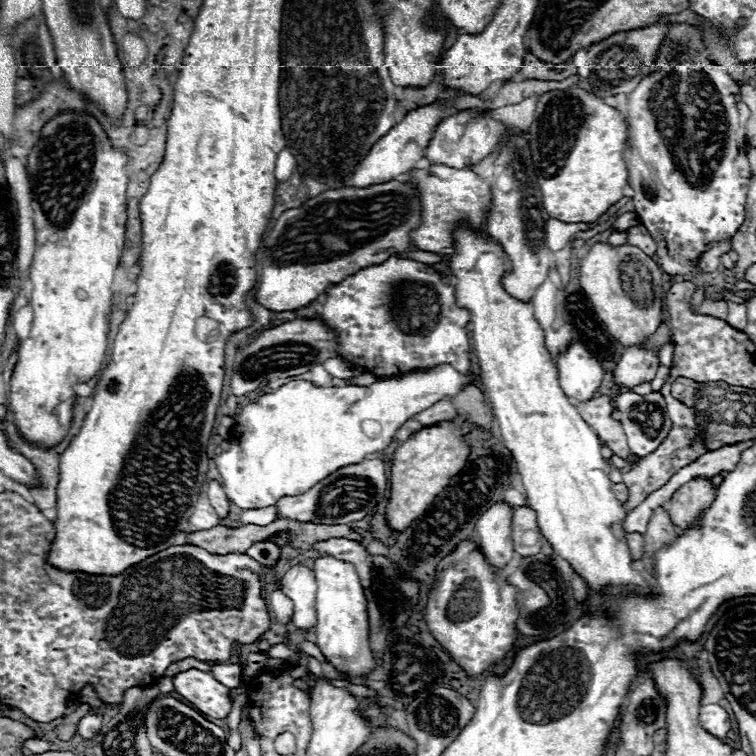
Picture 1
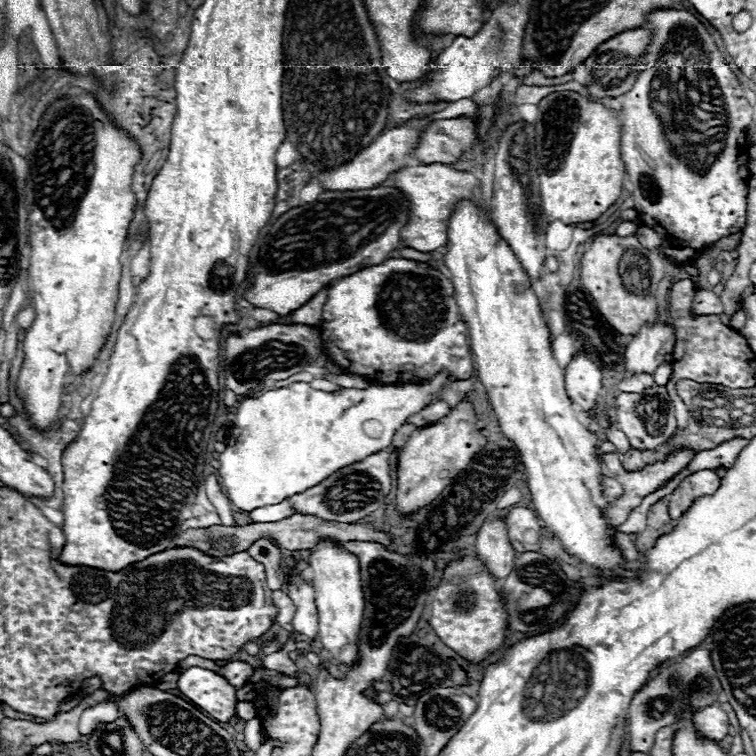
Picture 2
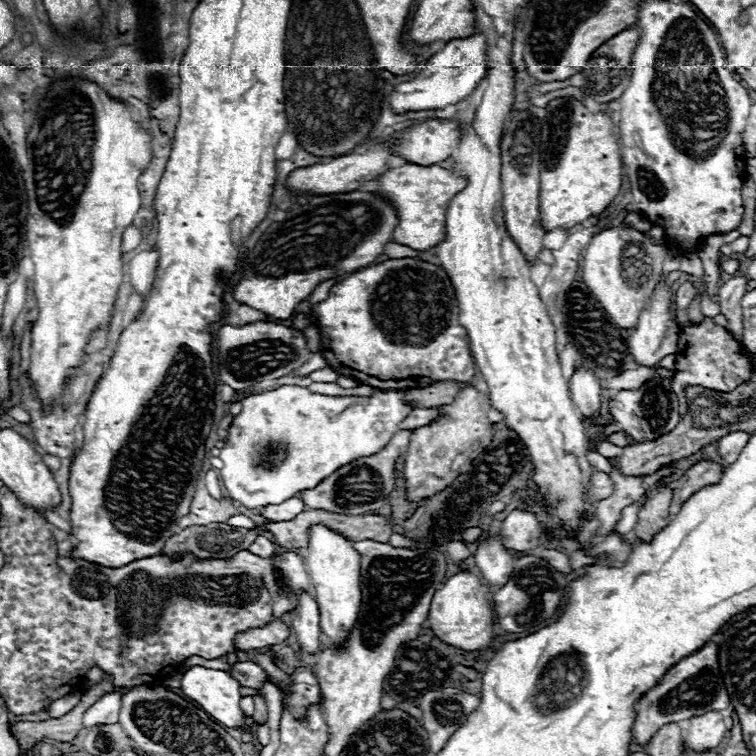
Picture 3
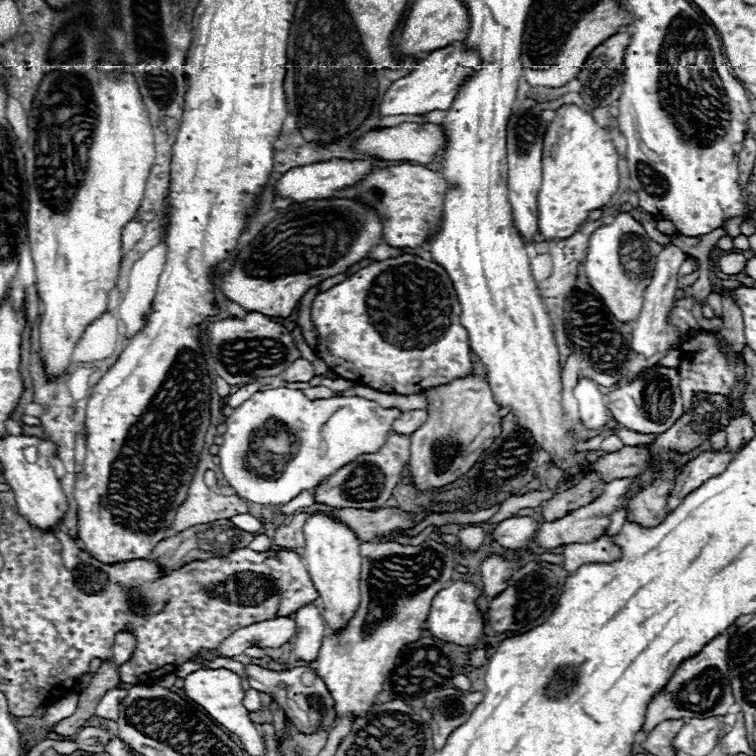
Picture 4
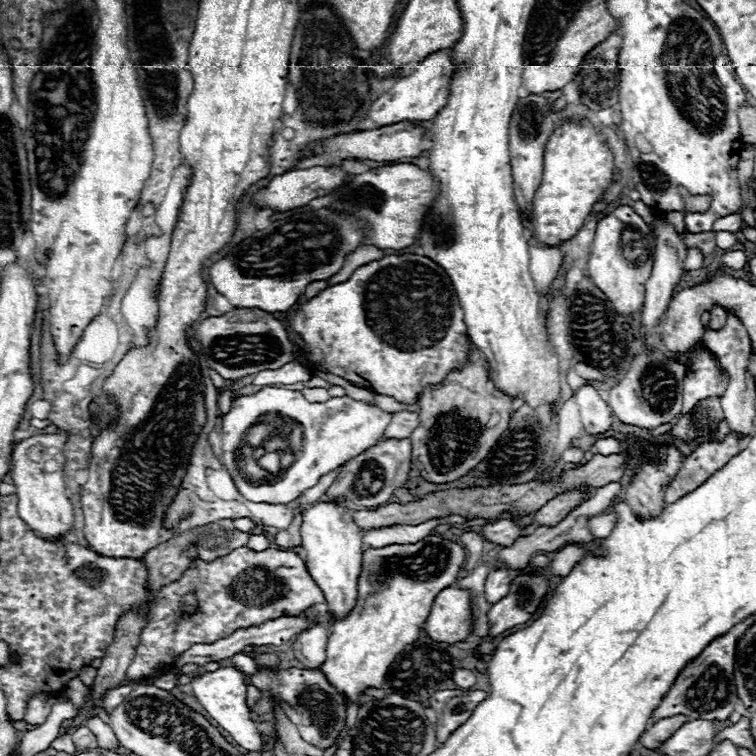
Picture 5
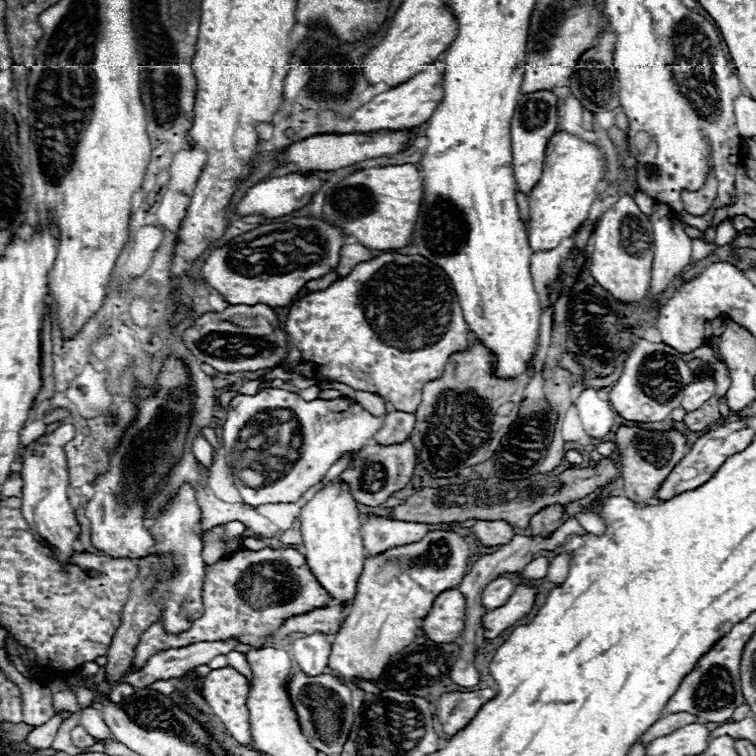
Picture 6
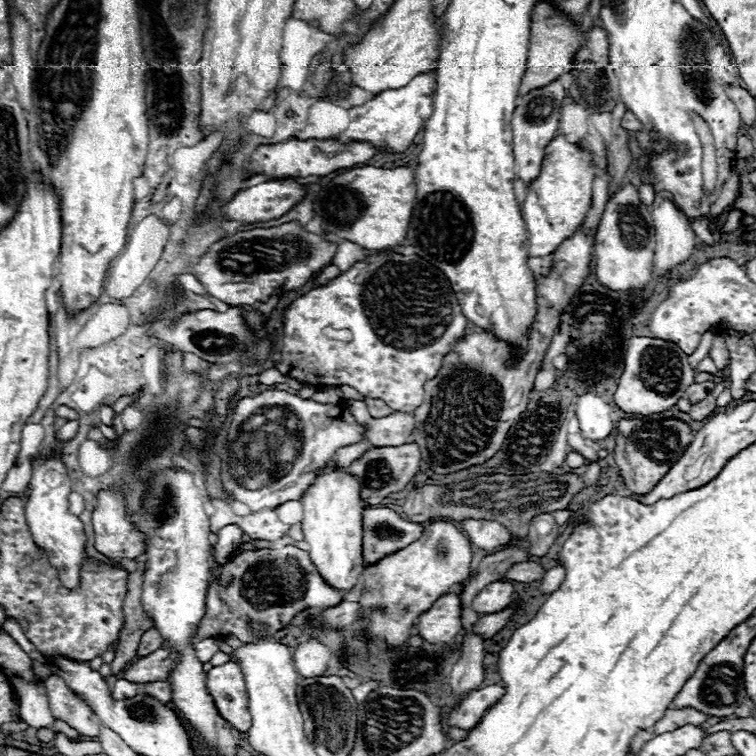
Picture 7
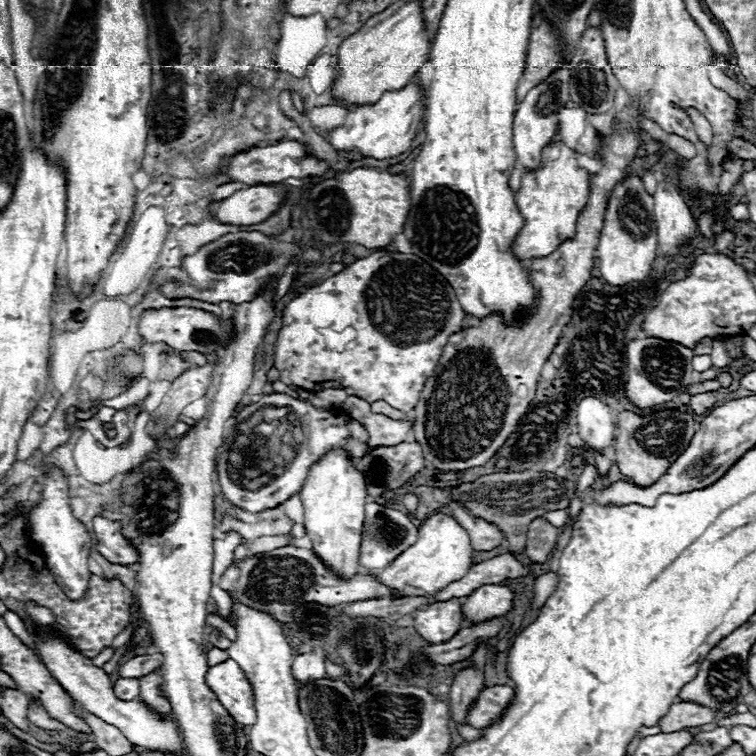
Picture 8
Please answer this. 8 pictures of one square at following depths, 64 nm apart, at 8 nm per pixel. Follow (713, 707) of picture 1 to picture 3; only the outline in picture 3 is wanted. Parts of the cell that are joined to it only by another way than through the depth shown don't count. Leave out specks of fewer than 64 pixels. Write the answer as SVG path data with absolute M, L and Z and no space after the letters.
M708 712L706 716L690 718L690 728L684 736L684 746L696 752L712 750L724 740L726 730L728 728L724 726L720 712Z

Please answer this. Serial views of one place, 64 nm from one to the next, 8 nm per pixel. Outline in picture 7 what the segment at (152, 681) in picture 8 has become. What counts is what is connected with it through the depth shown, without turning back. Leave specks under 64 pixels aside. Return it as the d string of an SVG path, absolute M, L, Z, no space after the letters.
M146 682L146 684L142 684L142 692L146 696L156 698L162 704L168 704L170 698L172 698L172 692L170 692L170 684L168 682Z

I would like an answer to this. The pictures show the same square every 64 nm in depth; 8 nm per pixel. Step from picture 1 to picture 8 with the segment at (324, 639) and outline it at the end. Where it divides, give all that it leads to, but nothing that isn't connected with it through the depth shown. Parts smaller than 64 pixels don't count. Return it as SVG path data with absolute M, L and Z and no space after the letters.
M332 448L318 462L314 462L308 470L306 482L300 490L300 498L304 502L304 526L306 534L312 540L312 550L334 568L340 576L352 576L360 572L358 552L362 540L362 524L364 524L364 504L366 504L366 478L348 458L346 450Z

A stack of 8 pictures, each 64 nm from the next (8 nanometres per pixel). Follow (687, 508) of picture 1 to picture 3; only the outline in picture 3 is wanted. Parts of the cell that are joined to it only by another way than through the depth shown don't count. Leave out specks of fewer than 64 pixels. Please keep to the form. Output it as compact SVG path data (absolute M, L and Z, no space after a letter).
M700 460L694 466L686 470L686 474L672 484L674 496L670 502L670 512L676 514L680 506L694 494L698 488L704 488L706 484L716 484L722 476L722 466L714 460Z

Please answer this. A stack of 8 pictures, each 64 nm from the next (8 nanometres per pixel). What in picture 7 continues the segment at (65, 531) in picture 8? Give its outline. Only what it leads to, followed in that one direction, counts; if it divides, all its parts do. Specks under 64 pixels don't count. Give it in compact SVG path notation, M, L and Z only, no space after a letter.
M56 456L50 460L34 460L30 496L26 504L26 522L30 526L32 540L46 552L50 564L58 570L62 584L66 588L76 588L80 584L80 570L86 558L86 532L78 516L70 514L68 496L70 496L70 478L66 466Z

